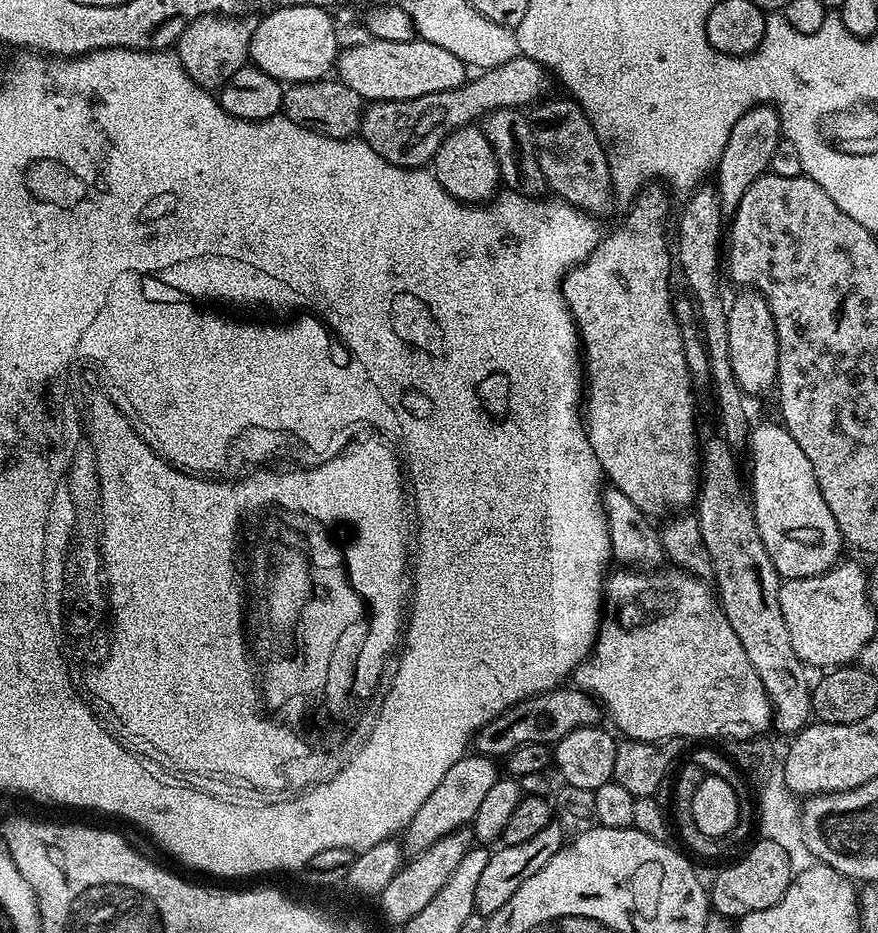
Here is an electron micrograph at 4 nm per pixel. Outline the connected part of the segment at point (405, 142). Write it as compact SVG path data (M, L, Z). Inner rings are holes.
M517 56L502 66L481 71L477 75L480 77L461 84L454 91L439 91L438 94L426 94L412 99L373 101L363 109L359 129L361 139L365 140L379 157L385 158L391 164L403 168L425 167L435 157L441 142L454 130L469 127L496 109L524 108L532 101L539 101L550 84L548 74L543 68L545 67L537 60Z

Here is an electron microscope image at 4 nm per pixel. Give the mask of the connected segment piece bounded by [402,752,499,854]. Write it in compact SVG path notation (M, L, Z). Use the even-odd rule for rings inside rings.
M476 752L465 754L458 762L447 765L442 774L442 782L438 782L438 787L430 793L430 798L426 798L426 802L422 802L418 814L412 816L407 828L404 829L403 851L415 854L422 850L430 850L434 842L446 838L452 832L467 829L478 814L478 806L481 805L482 798L497 782L499 773L496 764L497 761L493 757Z

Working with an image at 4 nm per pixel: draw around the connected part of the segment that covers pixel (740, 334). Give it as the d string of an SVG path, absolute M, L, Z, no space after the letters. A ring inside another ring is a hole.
M744 290L728 308L726 334L730 334L730 366L734 366L734 378L741 392L749 397L772 392L776 386L778 370L778 338L774 326L774 314L766 298L755 290Z

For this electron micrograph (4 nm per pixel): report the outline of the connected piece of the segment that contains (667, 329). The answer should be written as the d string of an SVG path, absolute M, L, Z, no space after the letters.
M652 182L640 189L638 195L631 201L632 209L624 220L624 228L617 230L613 236L605 235L601 239L596 251L582 264L571 268L564 275L562 291L568 309L572 311L572 320L576 324L576 331L580 336L582 360L586 365L586 403L582 408L584 427L588 430L588 441L600 463L601 473L610 479L611 487L622 490L634 506L638 506L650 518L667 517L669 514L679 513L693 503L698 495L700 483L700 458L698 455L698 436L696 440L696 404L692 401L694 387L692 377L689 376L686 357L683 353L682 338L679 326L676 325L675 315L672 312L673 290L668 289L668 267L673 267L674 260L670 255L670 244L664 241L663 224L668 220L668 200L664 197L665 189L659 183Z

